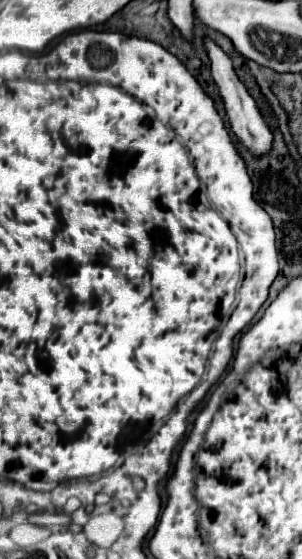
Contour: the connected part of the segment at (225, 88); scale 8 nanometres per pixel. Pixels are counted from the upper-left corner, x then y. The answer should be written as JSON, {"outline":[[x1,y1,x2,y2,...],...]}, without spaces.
{"outline":[[204,36,204,48,206,48,206,54,210,58,210,70,212,70,212,78,216,82,216,86,220,88,220,94,224,98,224,104,226,104,226,112,230,116,230,126,232,126,232,132,236,134,236,138,248,146,248,150,252,154,266,154,272,146,272,132,268,128,268,124,264,122,262,114,258,112,256,108,256,102,254,98,248,94,248,90,244,88,244,84,238,80,234,68,232,68,232,60,228,58,228,54,214,42,210,40,208,36]]}

